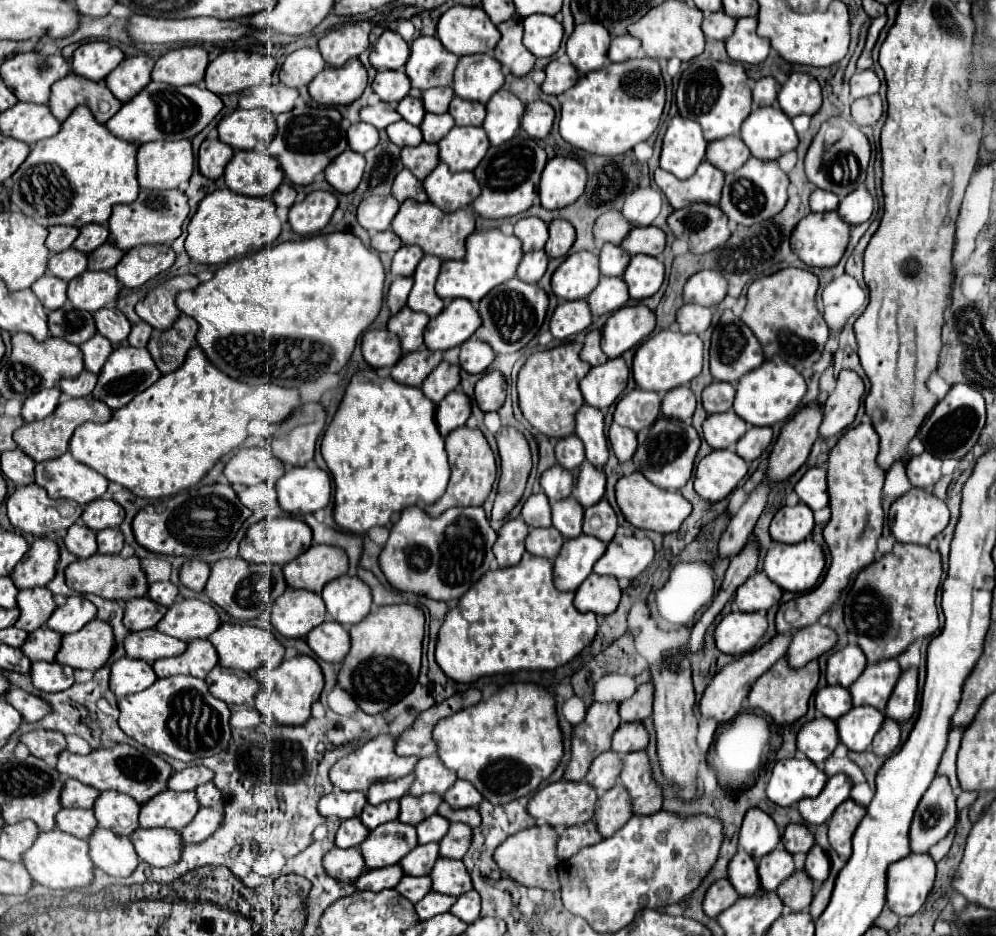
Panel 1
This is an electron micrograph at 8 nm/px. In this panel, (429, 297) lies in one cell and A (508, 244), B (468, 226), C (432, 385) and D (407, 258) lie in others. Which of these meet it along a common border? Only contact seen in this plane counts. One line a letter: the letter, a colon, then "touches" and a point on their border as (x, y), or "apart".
A: touches (435, 285)
B: touches (433, 255)
C: apart
D: touches (417, 264)

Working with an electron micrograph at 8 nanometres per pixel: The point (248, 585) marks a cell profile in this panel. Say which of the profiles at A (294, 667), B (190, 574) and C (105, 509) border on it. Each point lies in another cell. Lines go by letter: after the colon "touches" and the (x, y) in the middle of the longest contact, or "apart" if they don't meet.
A: apart
B: touches (207, 578)
C: apart

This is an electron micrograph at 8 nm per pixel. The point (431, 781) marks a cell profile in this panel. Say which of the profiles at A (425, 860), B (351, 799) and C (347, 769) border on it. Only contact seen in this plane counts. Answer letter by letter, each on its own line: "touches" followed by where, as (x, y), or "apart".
A: apart
B: apart
C: touches (414, 765)

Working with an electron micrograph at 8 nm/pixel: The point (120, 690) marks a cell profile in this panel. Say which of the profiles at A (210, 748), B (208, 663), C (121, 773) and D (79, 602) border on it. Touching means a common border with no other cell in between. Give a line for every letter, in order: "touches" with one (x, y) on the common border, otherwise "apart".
A: touches (139, 690)
B: touches (154, 671)
C: apart
D: apart

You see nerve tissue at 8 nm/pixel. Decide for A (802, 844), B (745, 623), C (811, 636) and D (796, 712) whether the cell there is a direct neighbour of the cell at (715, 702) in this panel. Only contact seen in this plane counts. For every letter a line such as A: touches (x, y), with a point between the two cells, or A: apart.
A: apart
B: touches (748, 651)
C: touches (788, 645)
D: touches (758, 678)

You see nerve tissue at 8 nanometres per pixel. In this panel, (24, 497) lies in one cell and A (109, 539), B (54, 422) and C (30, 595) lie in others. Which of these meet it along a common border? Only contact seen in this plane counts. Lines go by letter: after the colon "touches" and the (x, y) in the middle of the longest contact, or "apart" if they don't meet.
A: apart
B: apart
C: apart

